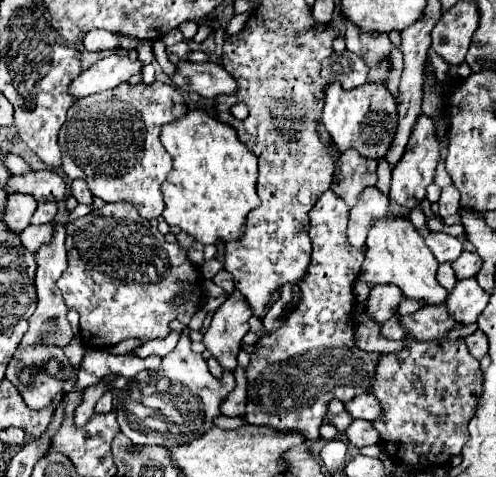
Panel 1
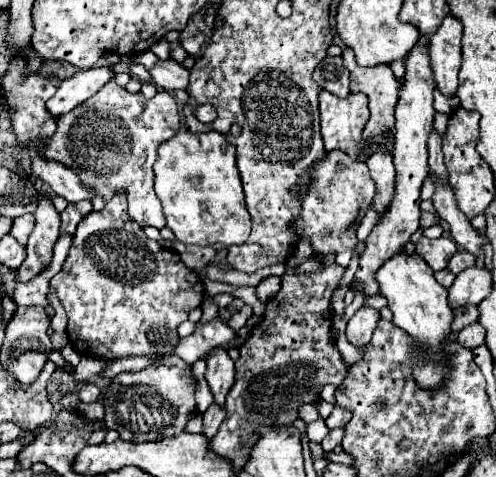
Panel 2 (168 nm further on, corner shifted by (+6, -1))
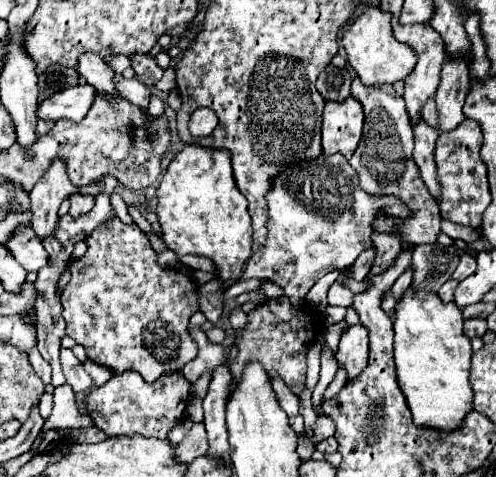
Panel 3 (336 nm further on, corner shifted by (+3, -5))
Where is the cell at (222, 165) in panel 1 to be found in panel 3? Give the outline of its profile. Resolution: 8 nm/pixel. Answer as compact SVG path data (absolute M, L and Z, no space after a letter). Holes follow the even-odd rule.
M186 145L174 161L168 165L166 175L160 181L160 187L156 189L156 217L162 231L162 241L168 245L168 249L176 251L178 257L184 255L200 255L214 263L216 273L222 281L236 281L242 271L244 263L252 255L252 225L248 215L248 203L244 195L238 191L236 181L232 179L232 167L228 159L228 151L208 151L204 147L192 147Z

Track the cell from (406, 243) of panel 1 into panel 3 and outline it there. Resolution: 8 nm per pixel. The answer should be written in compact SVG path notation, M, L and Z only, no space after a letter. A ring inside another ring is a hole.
M408 289L402 301L396 307L394 321L394 361L396 361L396 377L398 385L406 397L406 403L412 411L412 419L418 427L438 429L438 431L458 431L464 427L466 415L474 409L472 405L472 385L470 385L470 359L472 347L470 339L462 331L462 311L454 303L440 303L438 295L412 291Z

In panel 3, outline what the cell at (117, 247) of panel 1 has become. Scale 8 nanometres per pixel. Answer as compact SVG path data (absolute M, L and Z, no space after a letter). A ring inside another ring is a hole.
M118 217L96 227L86 241L88 251L70 267L72 277L60 291L66 335L86 349L90 361L114 373L136 371L146 383L152 383L162 375L180 371L198 353L198 345L188 333L190 315L198 311L198 285L180 271L158 267L148 237L138 227L122 223Z

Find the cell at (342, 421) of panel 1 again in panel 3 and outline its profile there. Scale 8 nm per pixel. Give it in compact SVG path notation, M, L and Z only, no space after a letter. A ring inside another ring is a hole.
M276 375L274 379L272 379L272 387L274 387L274 391L276 391L276 395L278 395L278 401L280 401L280 407L290 415L290 417L294 417L294 415L298 415L298 397L292 393L292 391L288 391L288 387L286 387L286 383Z

